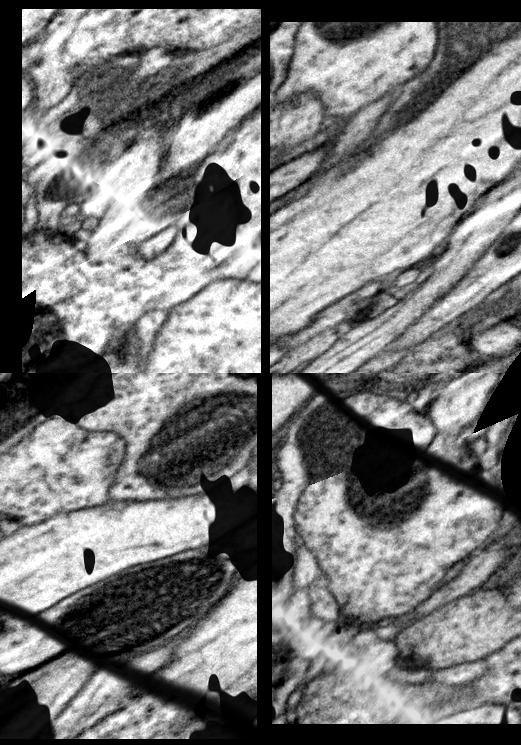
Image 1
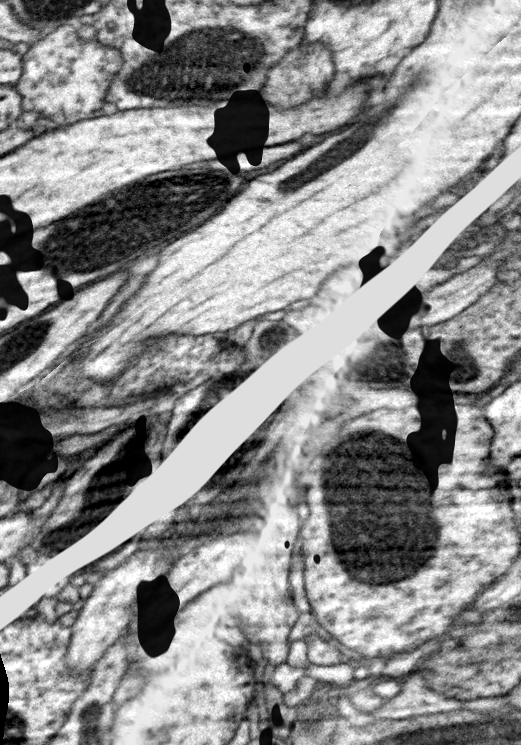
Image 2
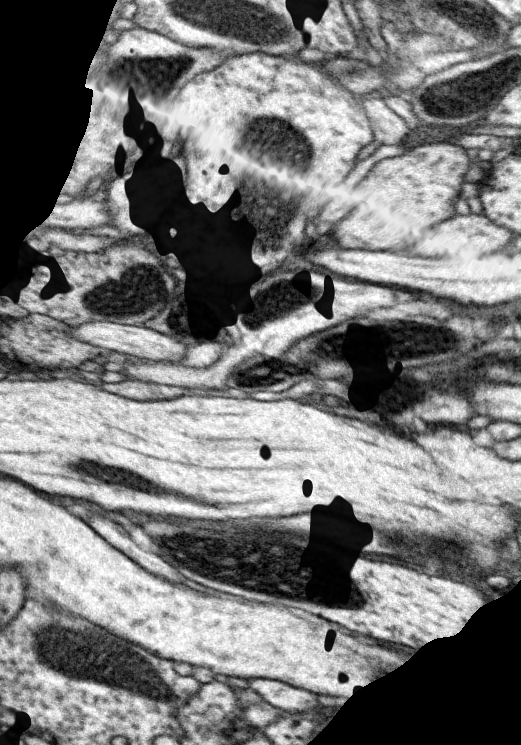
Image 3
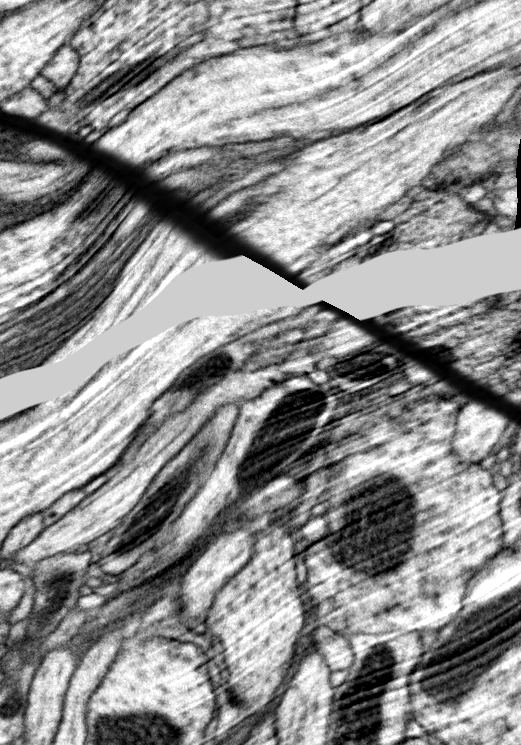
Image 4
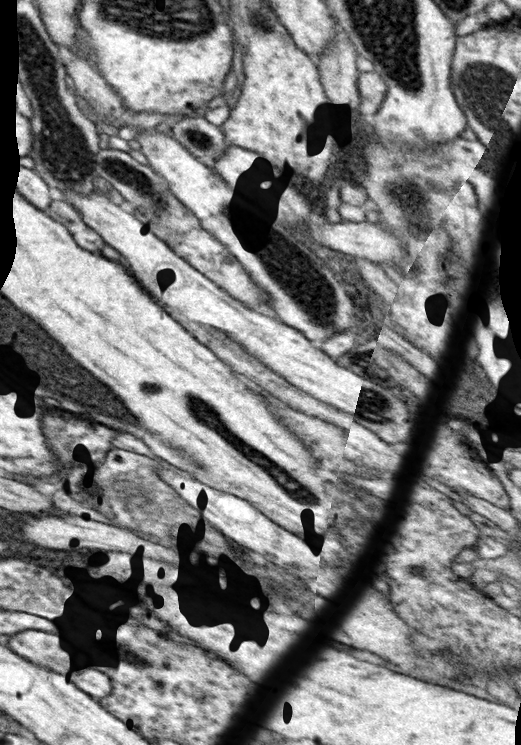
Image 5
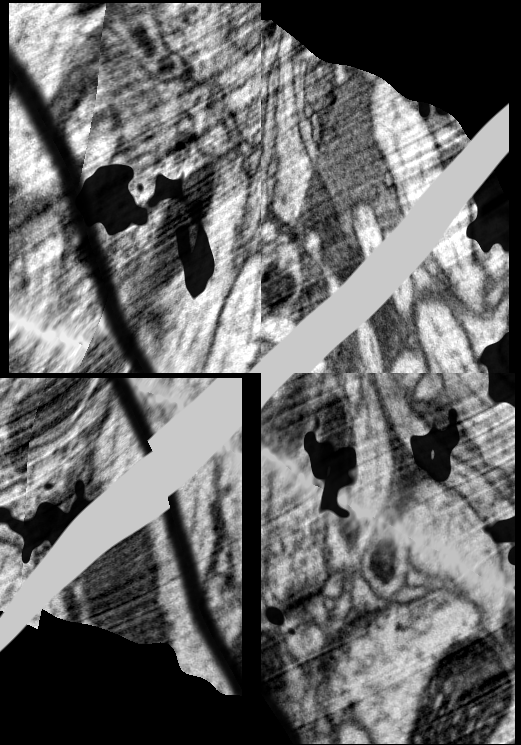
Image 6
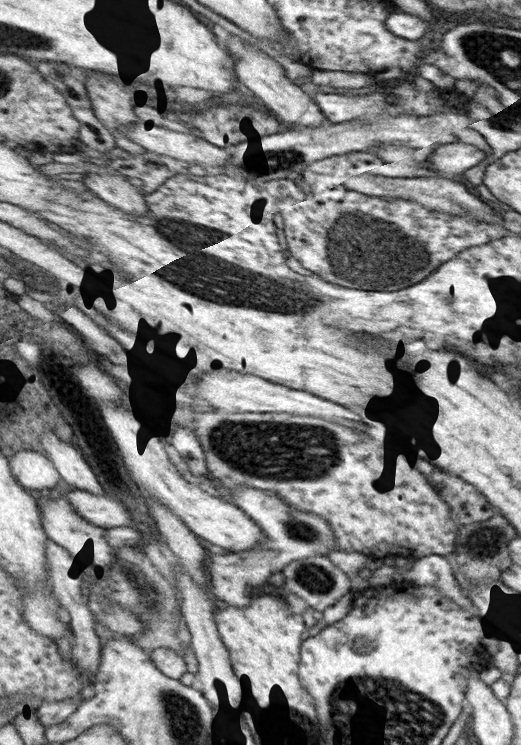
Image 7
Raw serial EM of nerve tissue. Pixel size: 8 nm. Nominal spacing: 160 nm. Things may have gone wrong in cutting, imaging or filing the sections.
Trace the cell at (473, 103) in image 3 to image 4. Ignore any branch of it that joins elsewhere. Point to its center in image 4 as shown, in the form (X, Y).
(304, 715)

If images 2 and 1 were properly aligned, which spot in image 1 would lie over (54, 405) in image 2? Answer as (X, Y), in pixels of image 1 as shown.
(57, 39)

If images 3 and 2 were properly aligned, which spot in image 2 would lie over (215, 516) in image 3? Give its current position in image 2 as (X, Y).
(191, 228)

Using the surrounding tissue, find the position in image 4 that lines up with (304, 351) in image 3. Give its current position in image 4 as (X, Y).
(254, 390)

